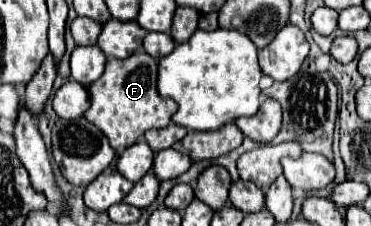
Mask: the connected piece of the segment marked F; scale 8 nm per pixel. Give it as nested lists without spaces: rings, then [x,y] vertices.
[[[134,53],[124,61],[108,59],[106,71],[102,73],[100,79],[96,79],[88,87],[88,93],[90,93],[90,109],[84,113],[84,117],[90,123],[94,123],[108,137],[108,141],[114,149],[126,149],[126,147],[134,145],[136,139],[140,135],[144,135],[144,131],[148,131],[148,129],[166,127],[170,123],[170,117],[176,113],[176,103],[172,99],[160,97],[156,91],[156,61],[146,53]]]

